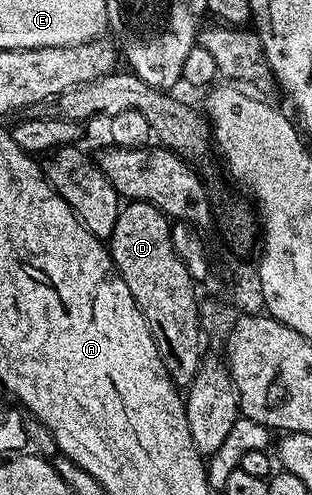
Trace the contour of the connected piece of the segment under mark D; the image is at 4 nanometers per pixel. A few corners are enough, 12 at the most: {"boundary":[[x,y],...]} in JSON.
{"boundary":[[127,202],[108,238],[163,366],[186,389],[202,364],[196,283],[171,222]]}

